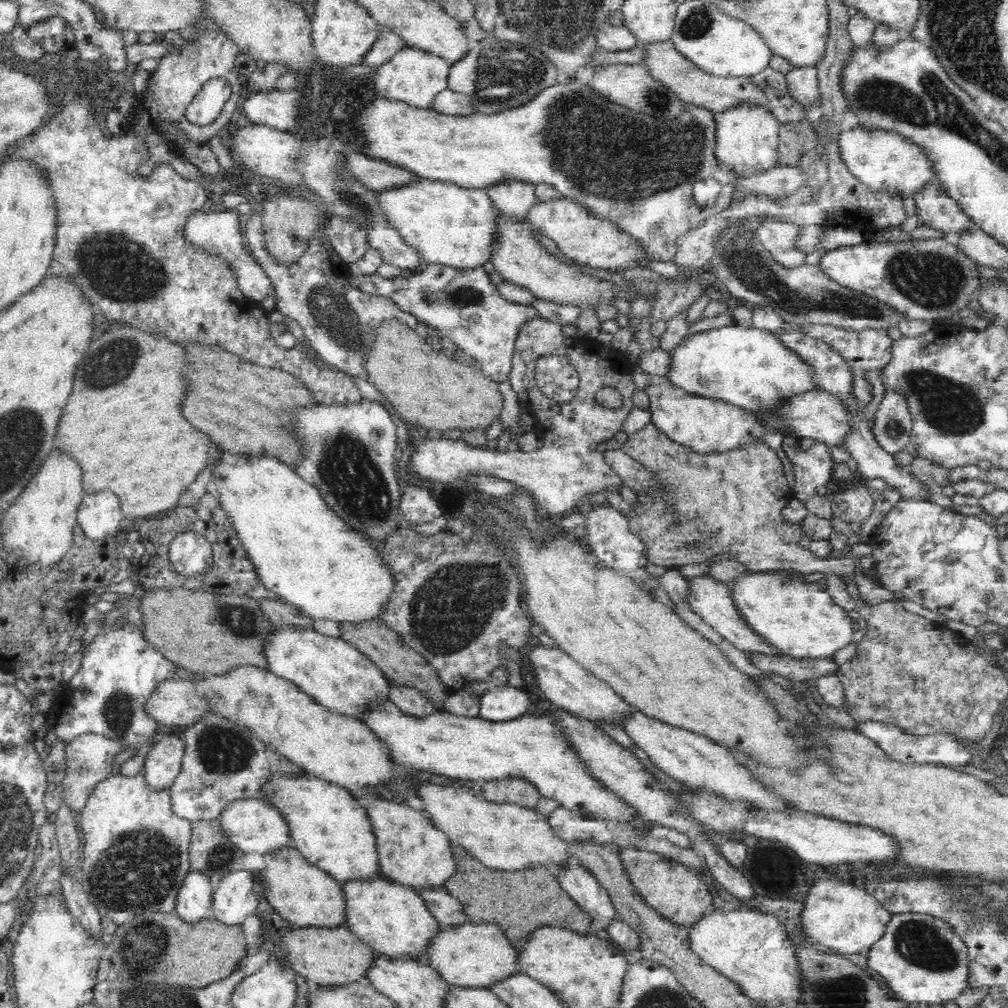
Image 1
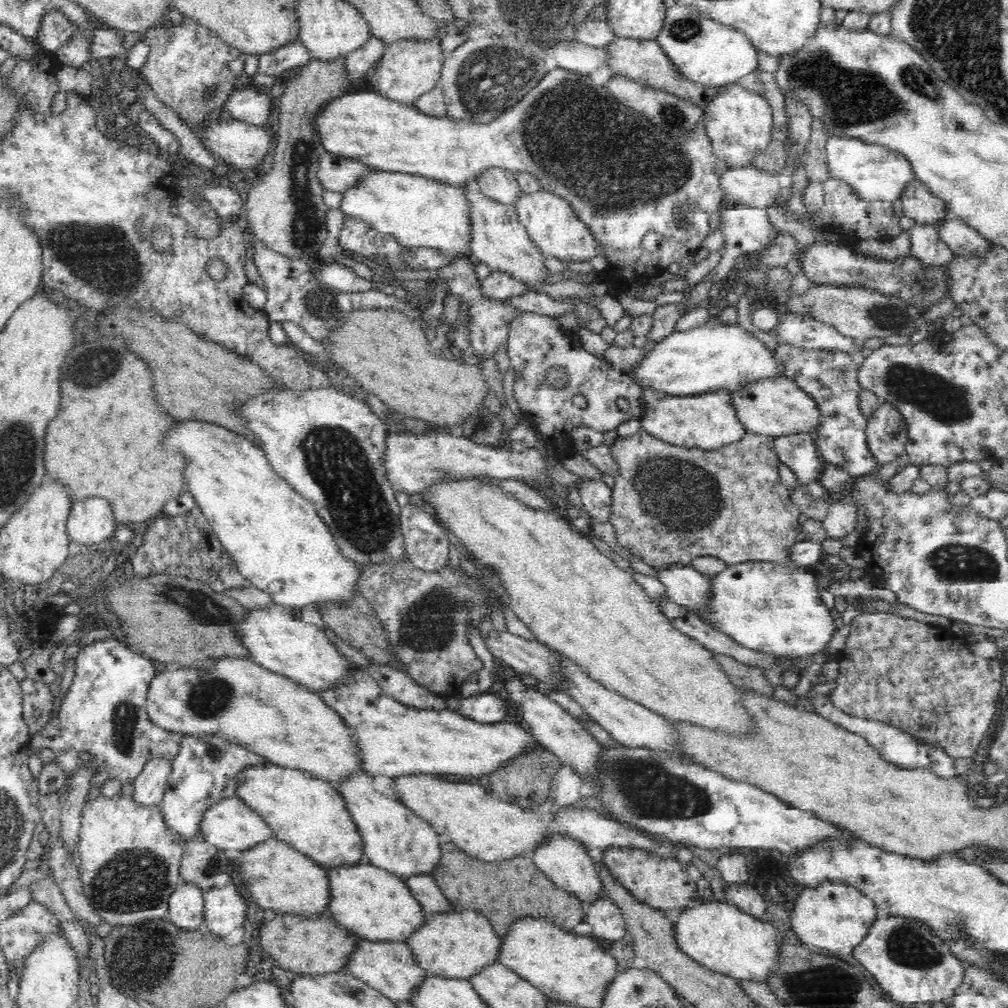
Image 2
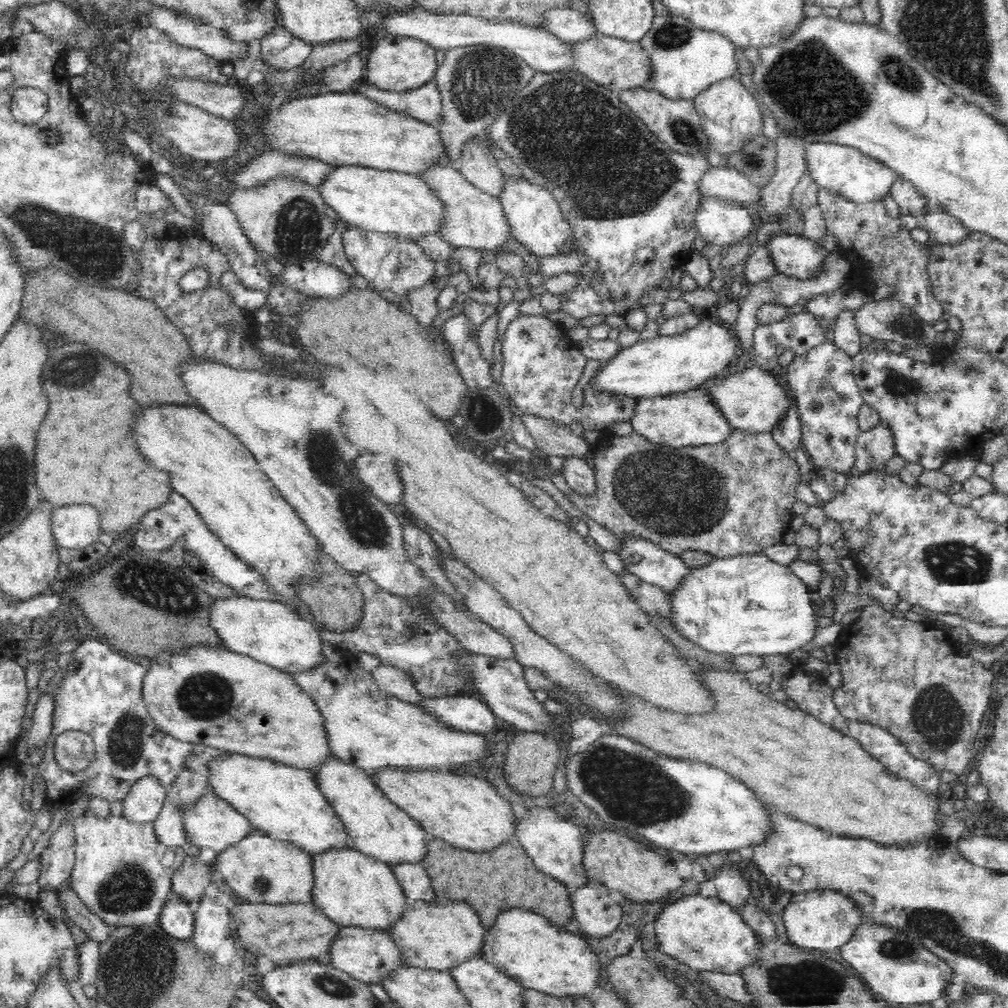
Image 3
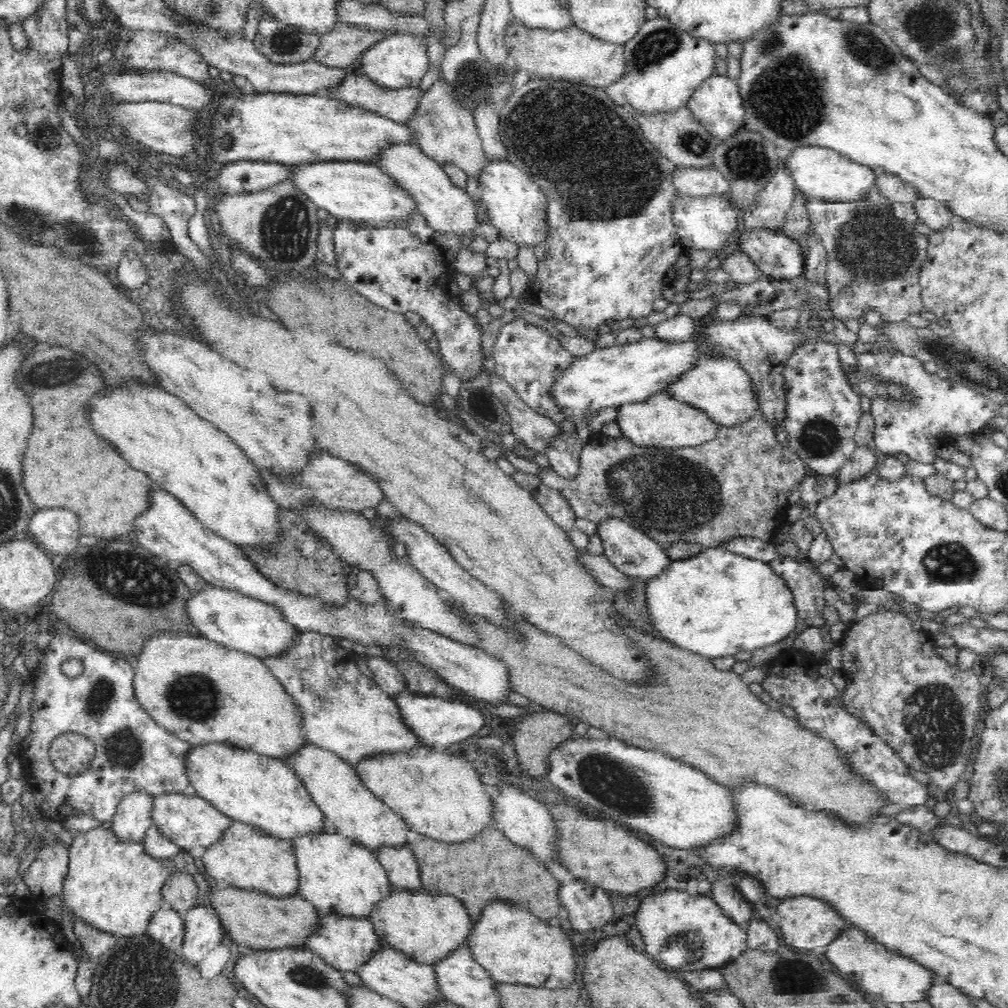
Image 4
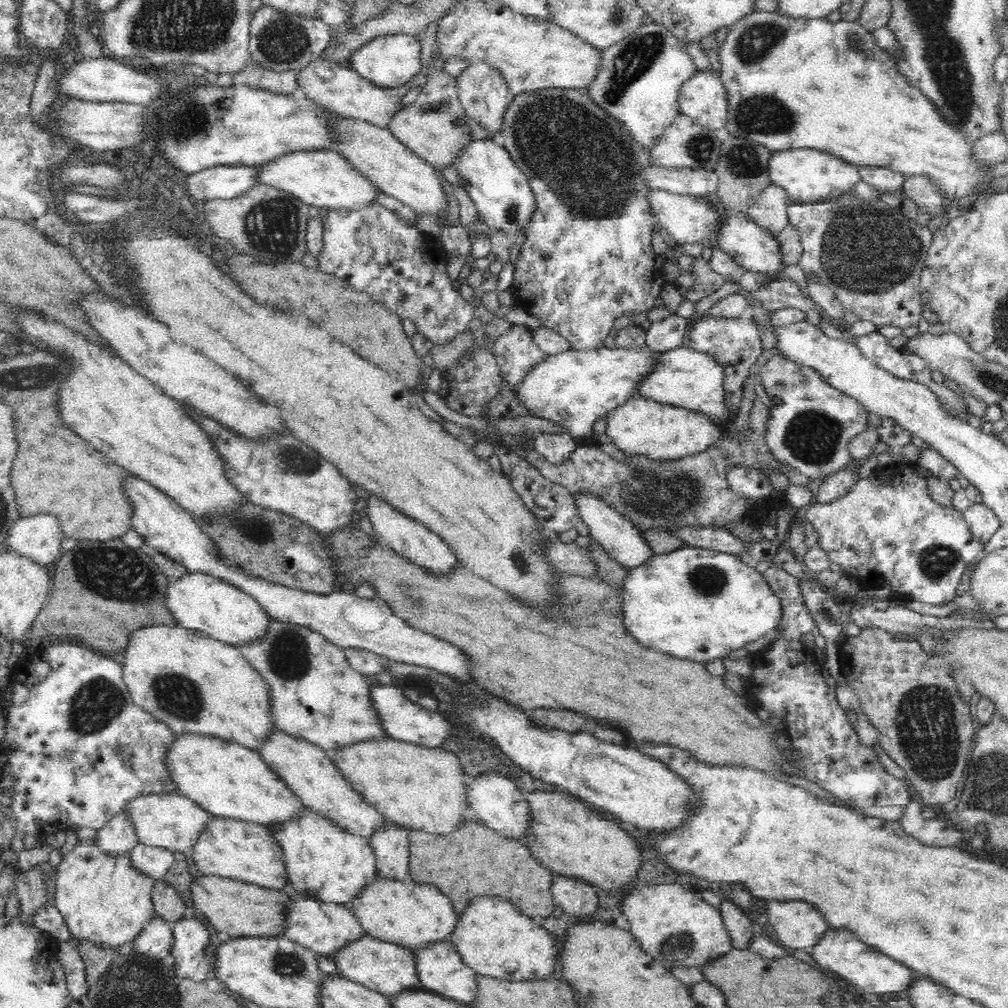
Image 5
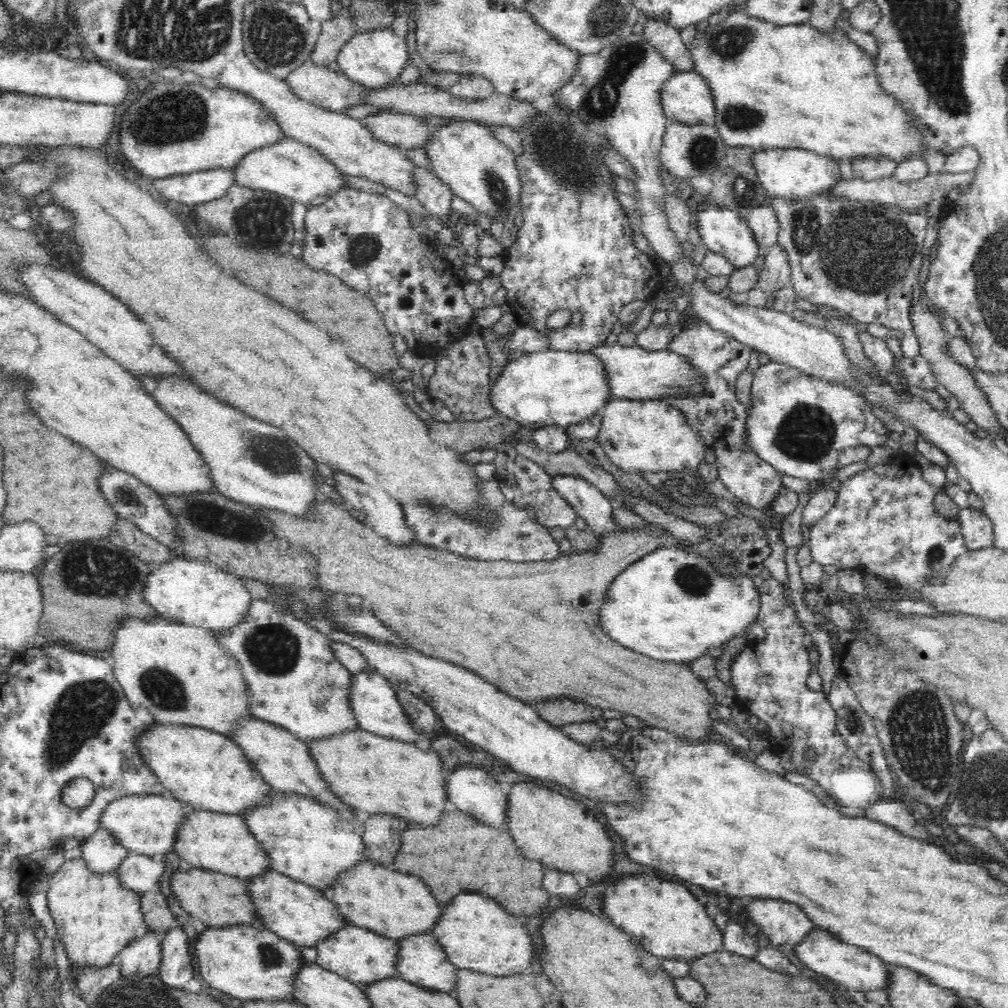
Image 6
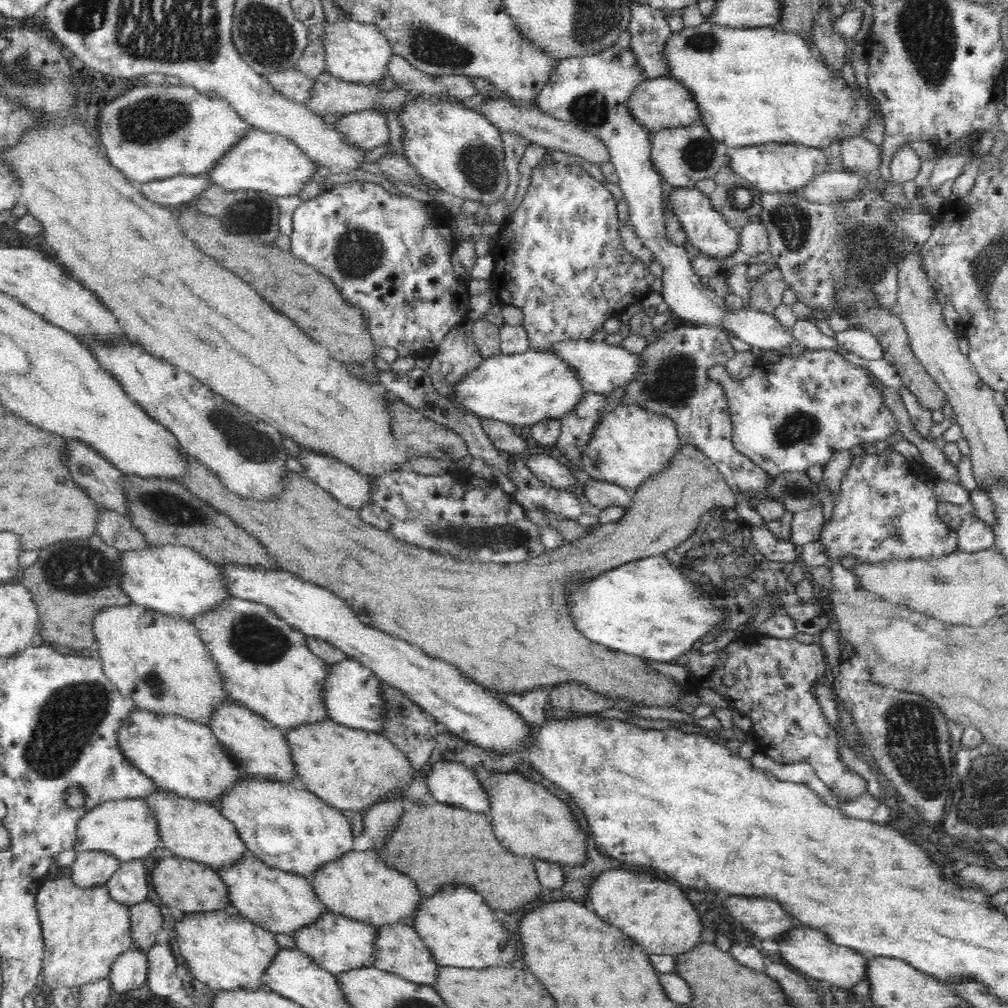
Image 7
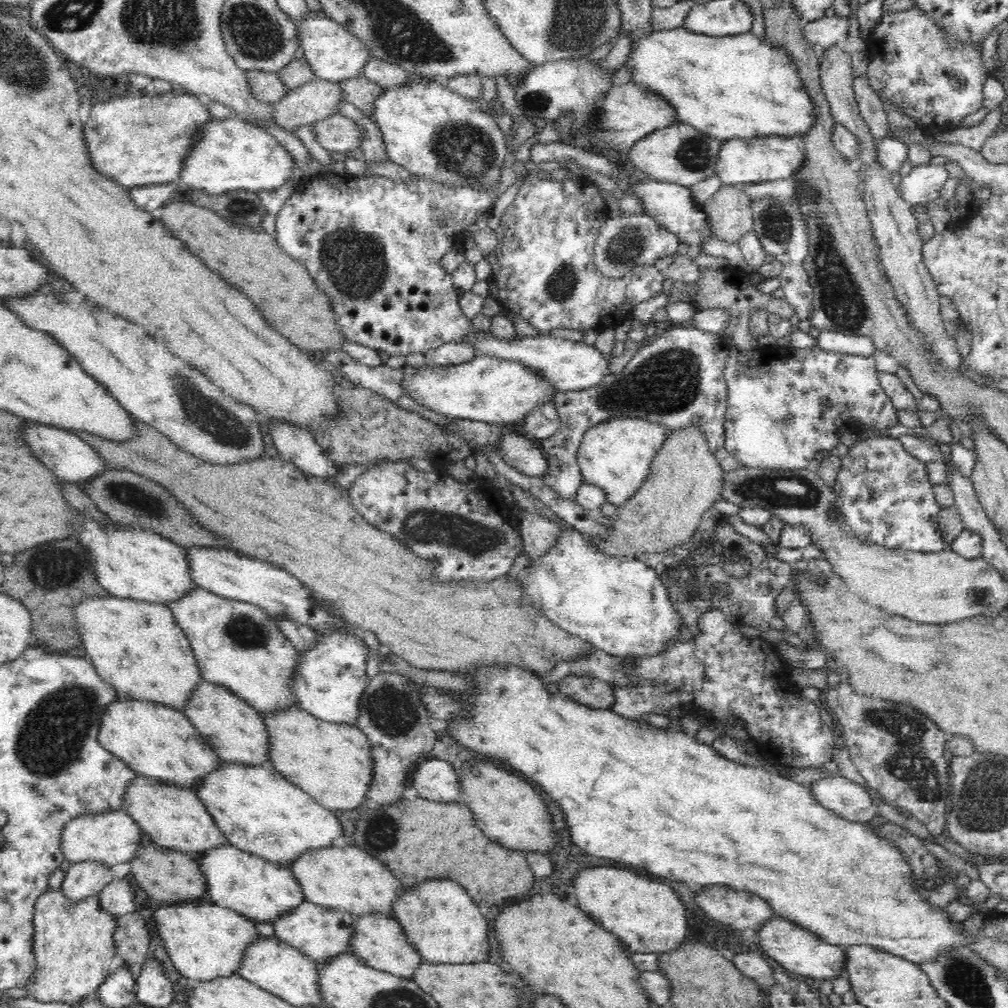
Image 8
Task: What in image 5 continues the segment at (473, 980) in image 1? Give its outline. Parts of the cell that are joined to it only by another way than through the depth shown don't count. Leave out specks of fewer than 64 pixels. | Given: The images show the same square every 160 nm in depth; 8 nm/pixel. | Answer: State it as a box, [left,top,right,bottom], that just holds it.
[343,877,460,952]

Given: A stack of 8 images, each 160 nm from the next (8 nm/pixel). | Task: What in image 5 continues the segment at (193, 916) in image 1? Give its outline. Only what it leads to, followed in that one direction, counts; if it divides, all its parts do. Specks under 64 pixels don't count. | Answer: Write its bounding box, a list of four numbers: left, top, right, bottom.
[134,914,175,961]

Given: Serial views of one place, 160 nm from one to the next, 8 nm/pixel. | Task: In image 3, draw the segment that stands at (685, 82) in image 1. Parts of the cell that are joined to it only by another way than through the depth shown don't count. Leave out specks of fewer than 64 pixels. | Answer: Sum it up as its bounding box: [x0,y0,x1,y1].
[572,34,654,91]

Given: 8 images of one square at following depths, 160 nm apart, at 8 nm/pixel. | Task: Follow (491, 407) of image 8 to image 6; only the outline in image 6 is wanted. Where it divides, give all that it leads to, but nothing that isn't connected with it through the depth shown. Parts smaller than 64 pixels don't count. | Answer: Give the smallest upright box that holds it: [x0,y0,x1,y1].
[490,349,612,429]

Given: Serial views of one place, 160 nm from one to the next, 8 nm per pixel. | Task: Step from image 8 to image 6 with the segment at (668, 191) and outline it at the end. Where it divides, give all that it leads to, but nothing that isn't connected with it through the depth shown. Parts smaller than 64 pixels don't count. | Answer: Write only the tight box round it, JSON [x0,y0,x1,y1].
[696,202,760,269]

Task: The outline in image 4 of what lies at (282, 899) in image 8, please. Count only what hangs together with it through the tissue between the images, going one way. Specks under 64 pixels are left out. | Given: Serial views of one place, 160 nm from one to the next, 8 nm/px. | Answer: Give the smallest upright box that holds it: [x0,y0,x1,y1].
[307,915,386,973]

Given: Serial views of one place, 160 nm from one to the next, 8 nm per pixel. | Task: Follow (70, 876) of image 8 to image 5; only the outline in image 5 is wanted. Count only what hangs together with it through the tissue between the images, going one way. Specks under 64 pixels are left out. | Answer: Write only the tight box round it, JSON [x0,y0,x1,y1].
[95,810,140,856]

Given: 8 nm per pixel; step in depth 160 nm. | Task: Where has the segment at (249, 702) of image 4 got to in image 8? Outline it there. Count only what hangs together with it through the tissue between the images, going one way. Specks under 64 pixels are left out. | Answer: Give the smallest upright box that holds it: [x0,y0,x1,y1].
[74,596,204,710]

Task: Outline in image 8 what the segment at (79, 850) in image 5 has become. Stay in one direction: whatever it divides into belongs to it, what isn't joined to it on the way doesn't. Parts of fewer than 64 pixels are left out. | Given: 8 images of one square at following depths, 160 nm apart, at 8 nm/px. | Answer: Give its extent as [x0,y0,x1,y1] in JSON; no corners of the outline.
[26,889,118,1006]

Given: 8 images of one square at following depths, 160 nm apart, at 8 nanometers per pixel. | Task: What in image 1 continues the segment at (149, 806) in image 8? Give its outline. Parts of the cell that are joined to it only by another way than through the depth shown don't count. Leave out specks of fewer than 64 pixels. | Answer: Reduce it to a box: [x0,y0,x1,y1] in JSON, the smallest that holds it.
[258,846,347,928]

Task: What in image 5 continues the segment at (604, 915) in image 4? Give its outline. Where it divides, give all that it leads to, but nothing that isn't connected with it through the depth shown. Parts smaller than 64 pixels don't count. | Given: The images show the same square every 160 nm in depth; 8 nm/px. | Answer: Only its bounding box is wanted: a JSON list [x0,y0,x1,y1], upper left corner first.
[550,874,600,919]

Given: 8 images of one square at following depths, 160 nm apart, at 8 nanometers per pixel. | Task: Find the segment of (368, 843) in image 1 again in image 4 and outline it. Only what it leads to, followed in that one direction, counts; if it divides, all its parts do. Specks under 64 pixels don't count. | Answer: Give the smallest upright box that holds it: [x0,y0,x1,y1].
[188,744,326,841]

